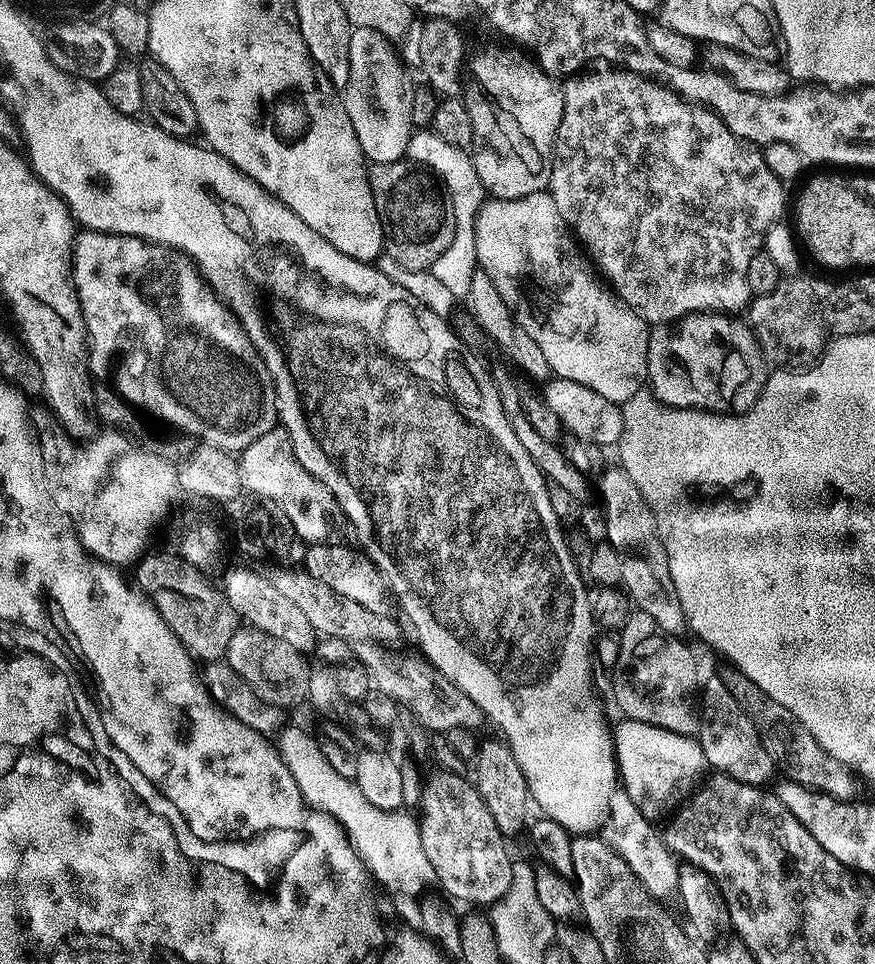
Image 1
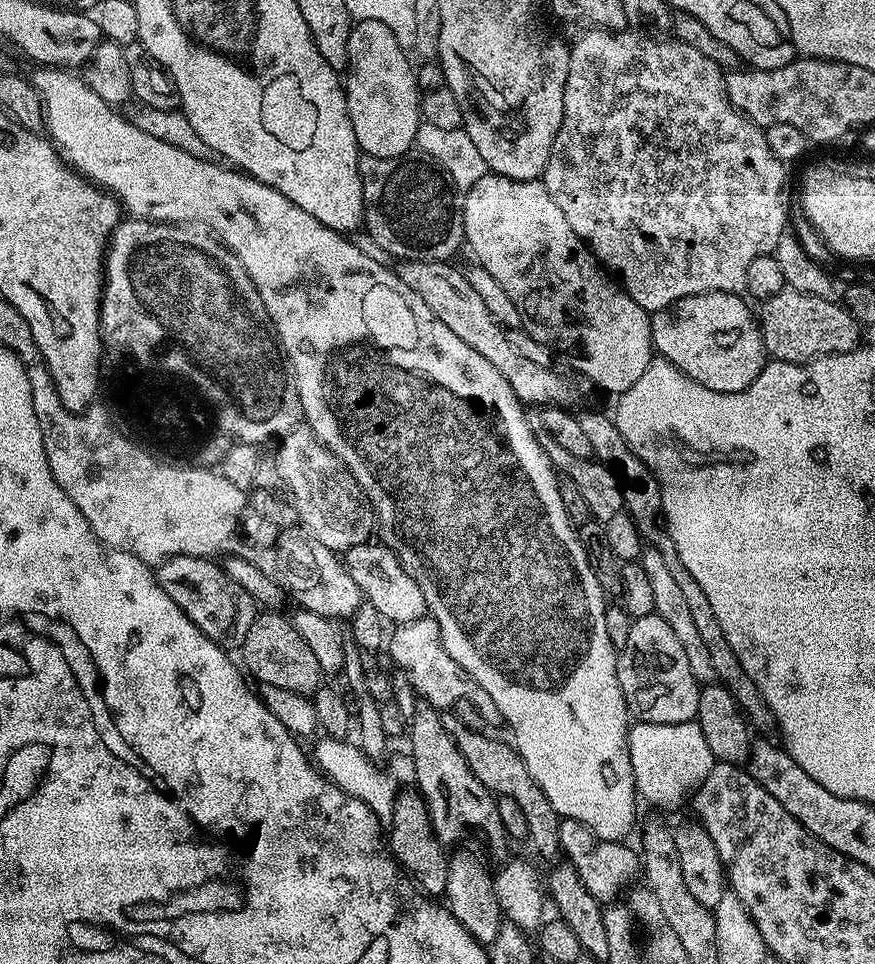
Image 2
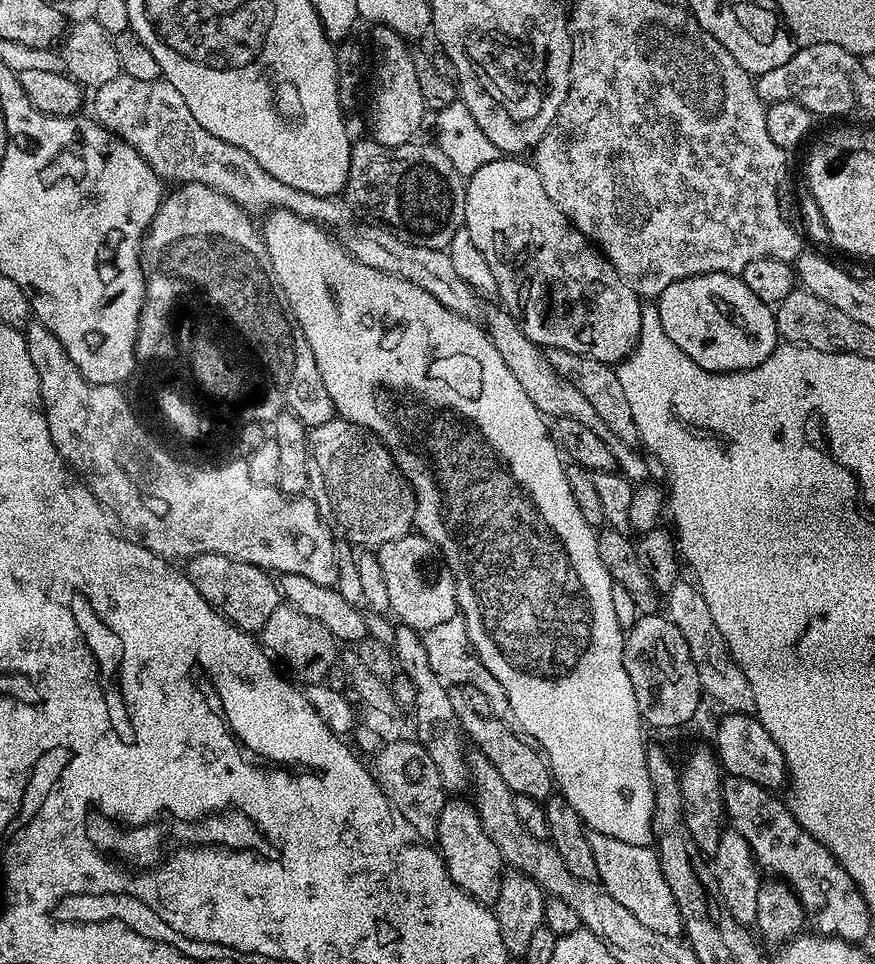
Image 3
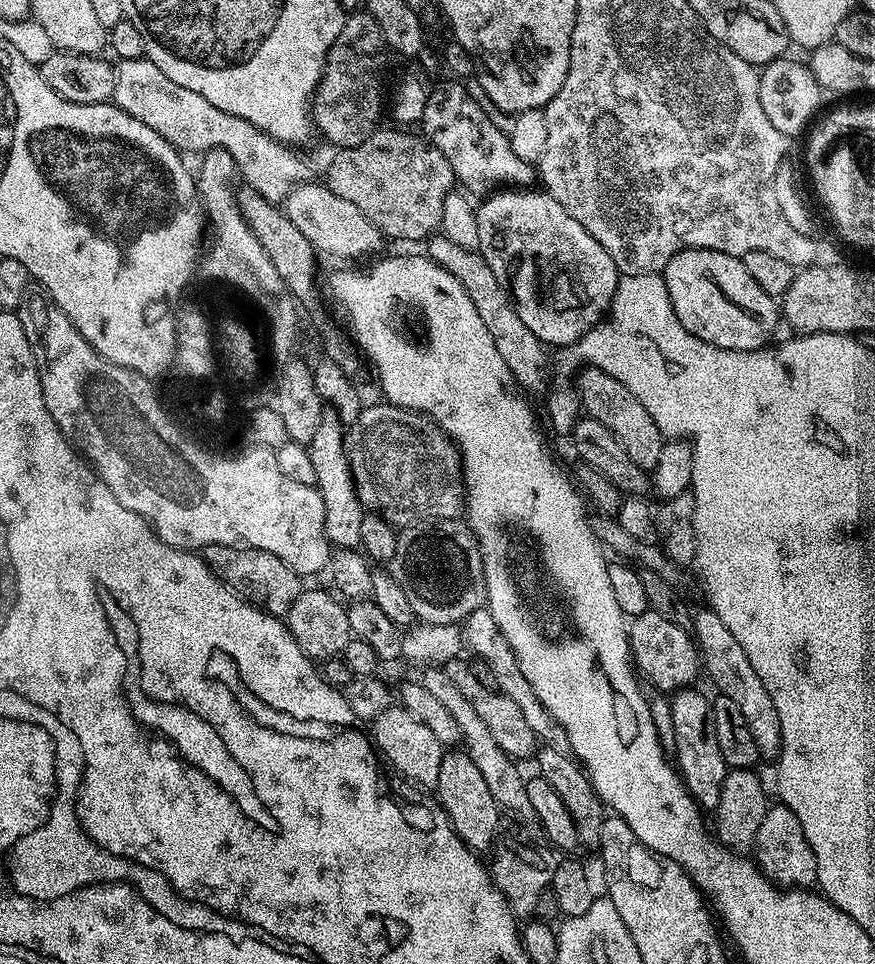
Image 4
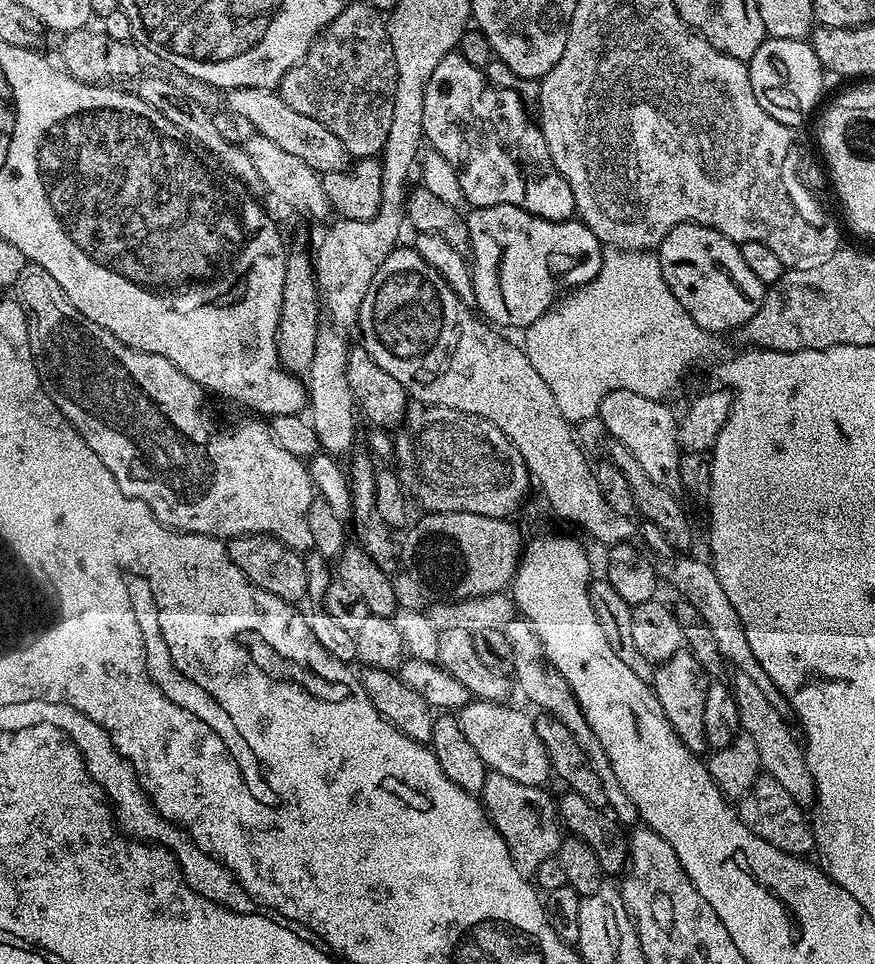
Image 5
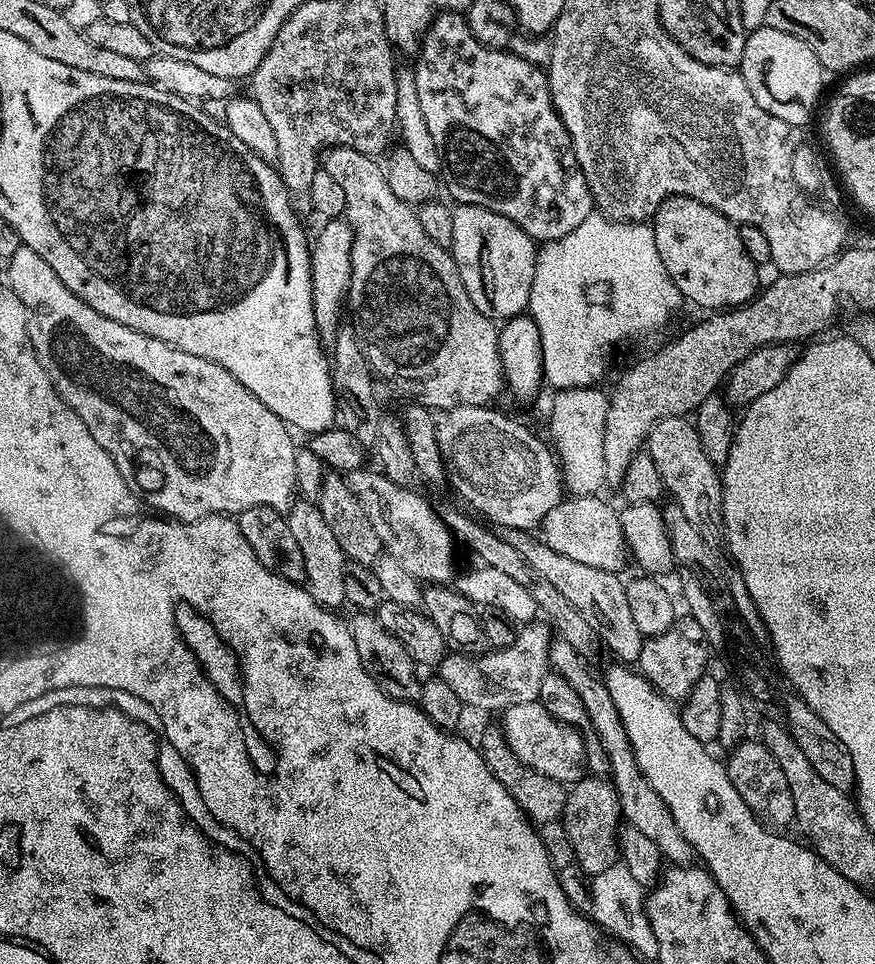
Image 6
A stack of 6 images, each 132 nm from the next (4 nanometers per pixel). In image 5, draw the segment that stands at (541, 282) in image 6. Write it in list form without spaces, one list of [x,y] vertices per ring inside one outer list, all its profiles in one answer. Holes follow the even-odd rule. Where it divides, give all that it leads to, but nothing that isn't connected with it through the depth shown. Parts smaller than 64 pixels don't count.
[[[652,250],[646,252],[605,251],[600,273],[590,283],[585,284],[584,287],[573,289],[570,293],[563,295],[560,300],[553,304],[550,311],[547,311],[542,318],[536,319],[530,327],[525,329],[523,336],[525,338],[524,340],[522,339],[522,347],[527,357],[530,358],[531,365],[541,375],[542,380],[546,382],[546,386],[550,387],[550,392],[557,399],[559,410],[562,411],[563,416],[572,424],[580,424],[593,419],[597,415],[602,400],[604,400],[608,393],[618,389],[630,390],[630,386],[628,386],[628,370],[612,370],[612,368],[648,368],[648,380],[644,380],[644,388],[640,388],[640,395],[645,395],[646,398],[654,400],[668,398],[666,396],[670,395],[683,382],[684,375],[711,350],[713,340],[709,333],[696,325],[694,318],[690,318],[690,314],[686,314],[682,302],[678,302],[678,298],[674,298],[670,286],[666,286],[666,282],[662,278],[660,257]]]

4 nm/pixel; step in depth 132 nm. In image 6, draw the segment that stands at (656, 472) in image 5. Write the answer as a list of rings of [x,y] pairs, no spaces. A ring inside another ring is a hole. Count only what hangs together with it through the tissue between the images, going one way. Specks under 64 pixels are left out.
[[[683,416],[658,420],[645,440],[645,451],[654,459],[665,491],[713,551],[721,549],[724,539],[724,516],[721,514],[723,481],[717,465],[703,453],[695,425]]]

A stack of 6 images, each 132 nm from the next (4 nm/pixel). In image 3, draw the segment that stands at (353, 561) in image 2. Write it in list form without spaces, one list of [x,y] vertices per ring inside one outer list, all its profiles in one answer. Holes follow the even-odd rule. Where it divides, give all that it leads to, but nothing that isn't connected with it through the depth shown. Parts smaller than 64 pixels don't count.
[[[409,534],[379,545],[378,557],[382,575],[386,580],[390,612],[400,624],[405,624],[421,634],[442,622],[450,622],[458,614],[455,591],[428,592],[428,551],[425,536]]]

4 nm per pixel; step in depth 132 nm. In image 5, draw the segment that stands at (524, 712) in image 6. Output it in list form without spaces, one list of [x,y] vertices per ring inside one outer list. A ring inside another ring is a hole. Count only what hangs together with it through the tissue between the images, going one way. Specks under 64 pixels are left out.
[[[469,699],[465,708],[459,709],[458,719],[462,732],[470,741],[470,746],[478,750],[478,758],[482,758],[484,767],[506,774],[506,778],[514,778],[514,782],[534,786],[547,785],[549,776],[553,775],[552,763],[548,761],[548,751],[538,738],[532,725],[533,717],[527,716],[520,708],[507,708],[507,703],[495,704],[489,700]]]

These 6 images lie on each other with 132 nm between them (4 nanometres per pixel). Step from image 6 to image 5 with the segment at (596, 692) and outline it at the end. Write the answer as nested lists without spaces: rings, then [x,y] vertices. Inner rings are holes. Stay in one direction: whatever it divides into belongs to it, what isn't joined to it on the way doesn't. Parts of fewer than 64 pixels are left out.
[[[513,618],[504,625],[502,635],[508,639],[508,644],[512,647],[512,664],[516,667],[514,684],[530,703],[540,712],[549,712],[558,718],[558,722],[570,726],[570,734],[578,741],[578,746],[586,754],[590,766],[594,769],[594,774],[602,782],[602,790],[606,790],[606,805],[610,809],[611,815],[615,816],[621,824],[632,826],[637,823],[638,813],[634,802],[630,802],[630,794],[622,790],[618,778],[614,774],[614,766],[610,762],[610,757],[606,755],[606,749],[602,747],[602,742],[598,742],[598,734],[586,722],[586,714],[578,706],[566,678],[553,664],[548,663],[544,656],[544,647],[538,638],[538,634],[532,629],[532,623],[523,618]]]

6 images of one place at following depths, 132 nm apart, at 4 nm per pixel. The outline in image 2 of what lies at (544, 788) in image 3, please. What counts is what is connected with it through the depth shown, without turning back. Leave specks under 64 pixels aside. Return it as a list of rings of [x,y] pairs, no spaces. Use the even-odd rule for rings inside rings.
[[[456,714],[444,716],[444,725],[448,733],[452,735],[452,740],[458,746],[462,758],[466,758],[474,778],[478,778],[478,782],[482,782],[482,786],[486,786],[488,791],[497,797],[509,796],[514,798],[514,802],[518,802],[522,815],[526,817],[526,823],[530,825],[527,843],[532,844],[533,850],[542,859],[555,861],[561,855],[560,822],[562,818],[556,813],[554,806],[550,806],[550,798],[546,798],[546,794],[542,794],[538,782],[534,782],[534,778],[530,778],[530,770],[526,770],[520,753],[511,743],[503,744],[500,740],[479,736],[474,729],[467,728],[458,717],[452,715]]]

